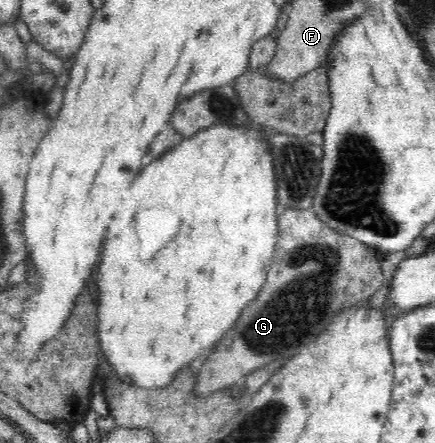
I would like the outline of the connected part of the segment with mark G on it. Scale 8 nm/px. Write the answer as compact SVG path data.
M284 208L281 214L278 214L277 224L277 242L265 282L261 285L257 297L243 308L233 328L227 330L223 337L209 348L195 388L195 392L201 395L231 387L248 374L275 360L287 360L297 350L313 342L345 305L355 305L366 298L370 299L373 293L381 288L380 260L383 254L351 236L329 228L317 218L312 209Z

